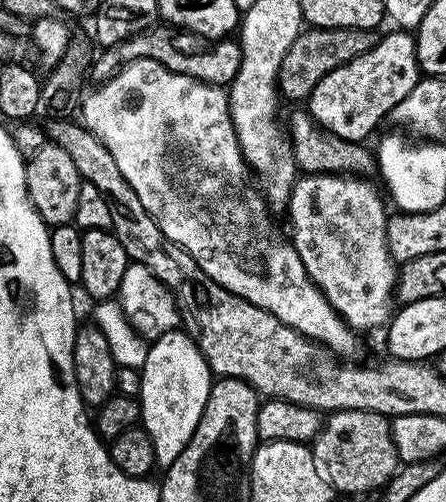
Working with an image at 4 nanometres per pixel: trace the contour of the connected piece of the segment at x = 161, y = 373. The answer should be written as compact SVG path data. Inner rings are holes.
M167 331L158 339L151 340L148 356L140 371L138 398L142 404L142 426L152 439L156 461L161 468L167 469L178 453L186 449L190 437L194 437L194 429L198 429L213 382L214 376L206 357L187 331Z

